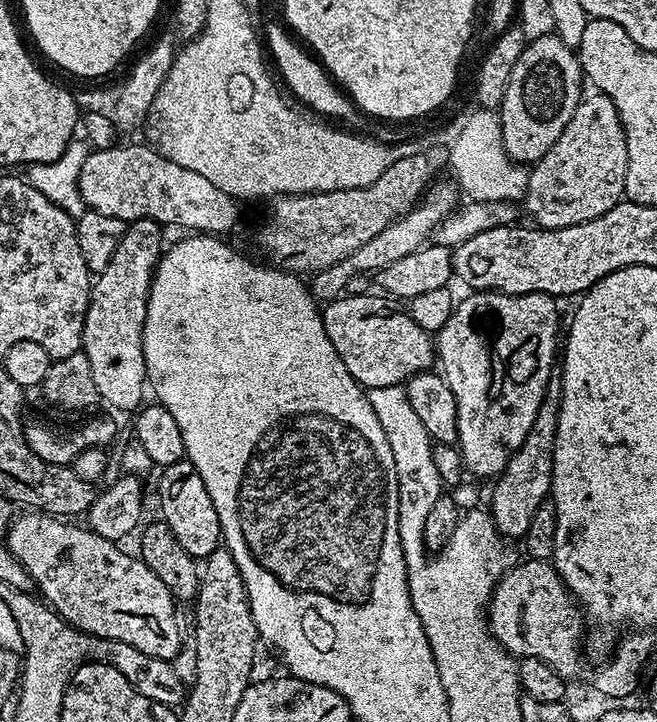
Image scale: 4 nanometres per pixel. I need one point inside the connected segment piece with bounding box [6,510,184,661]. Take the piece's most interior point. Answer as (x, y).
(89, 581)

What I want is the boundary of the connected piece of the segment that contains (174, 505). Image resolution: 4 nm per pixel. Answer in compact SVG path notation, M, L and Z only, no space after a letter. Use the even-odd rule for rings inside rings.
M185 458L163 469L159 475L163 523L168 525L174 538L178 538L186 554L206 558L215 548L221 547L222 537L218 510L214 510L214 502L210 502L210 494L206 494L206 482L202 482L202 474L198 474L198 470L194 470L191 462Z

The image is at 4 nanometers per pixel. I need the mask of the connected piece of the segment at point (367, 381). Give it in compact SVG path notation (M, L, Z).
M372 294L364 296L341 295L341 300L332 300L328 305L323 305L322 315L324 318L324 329L326 338L338 350L338 358L350 370L350 374L360 383L360 387L367 390L378 386L403 385L412 376L417 376L419 372L429 371L437 359L438 352L434 347L433 337L407 311L395 312L392 308L387 308L380 300L375 300Z

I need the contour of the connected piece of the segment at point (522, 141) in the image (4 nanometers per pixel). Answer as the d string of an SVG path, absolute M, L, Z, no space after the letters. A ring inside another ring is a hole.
M543 36L525 43L514 70L510 70L510 82L498 109L502 142L510 159L521 166L531 166L558 142L558 134L562 134L570 114L580 105L580 80L582 69L577 53L564 45L559 36Z

